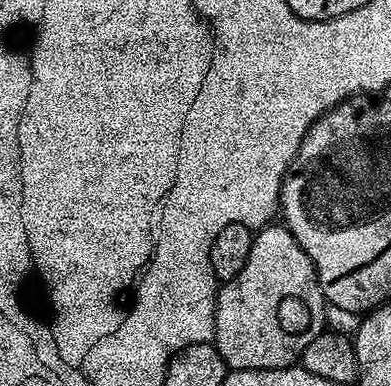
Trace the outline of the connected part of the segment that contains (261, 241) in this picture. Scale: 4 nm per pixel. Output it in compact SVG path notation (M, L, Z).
M268 224L255 234L255 243L249 252L249 260L245 260L245 268L241 268L233 280L218 287L215 295L214 346L231 370L280 370L294 366L302 359L310 342L324 333L327 305L317 272L301 244L297 244L286 226Z

